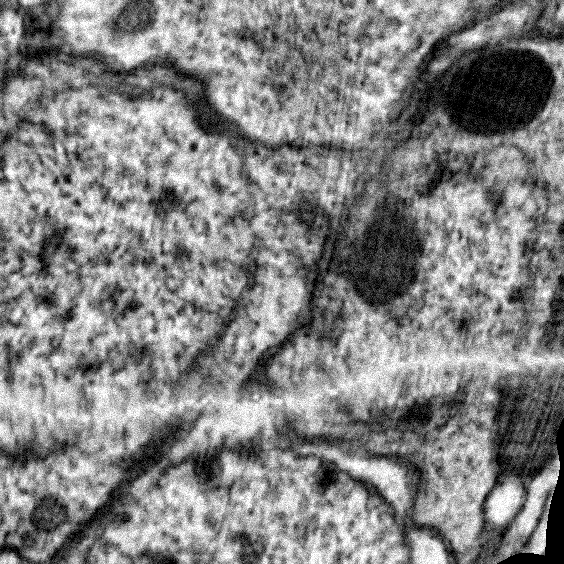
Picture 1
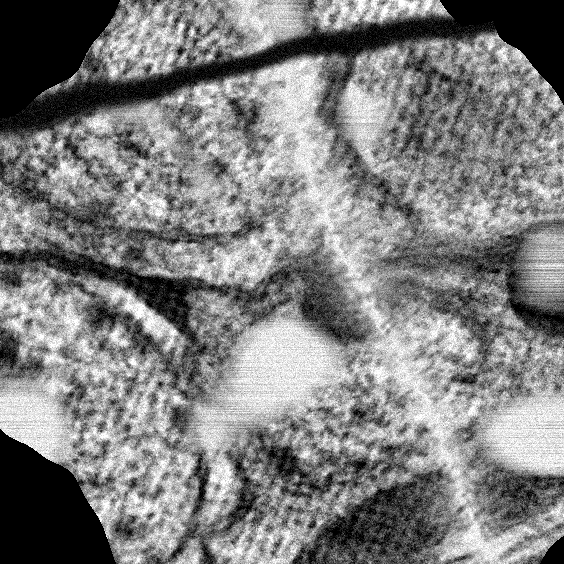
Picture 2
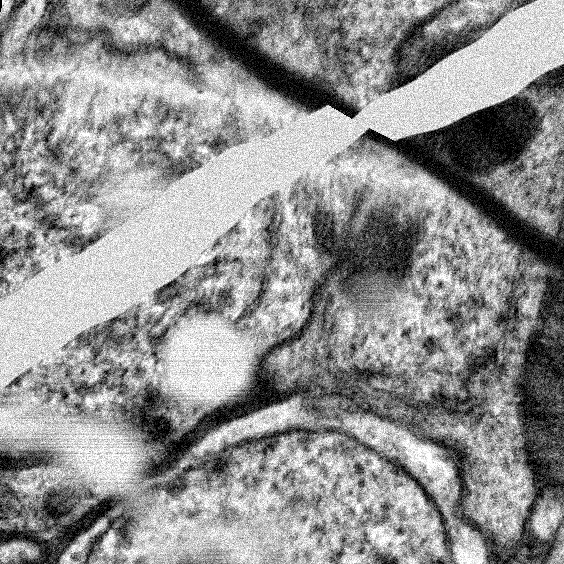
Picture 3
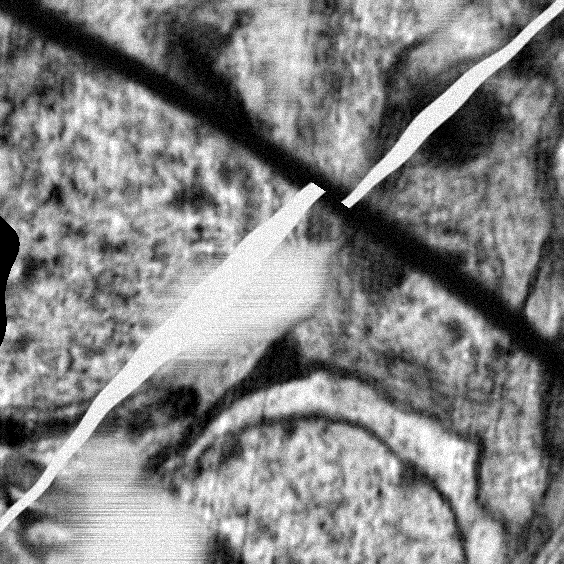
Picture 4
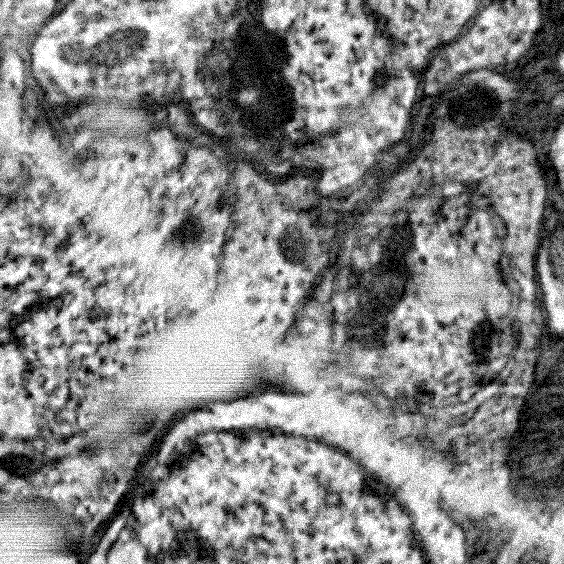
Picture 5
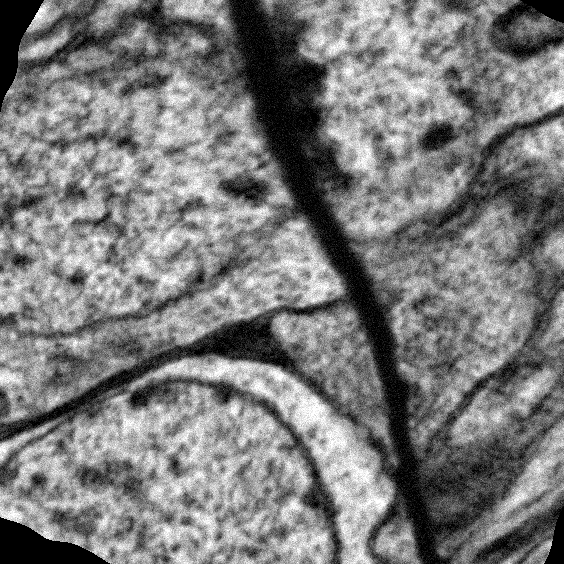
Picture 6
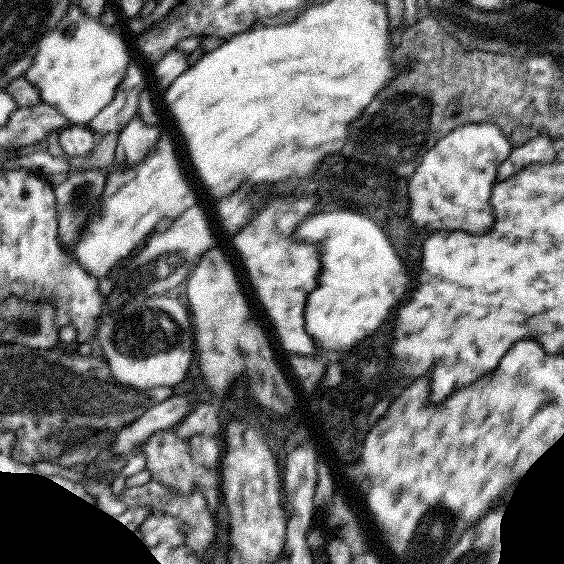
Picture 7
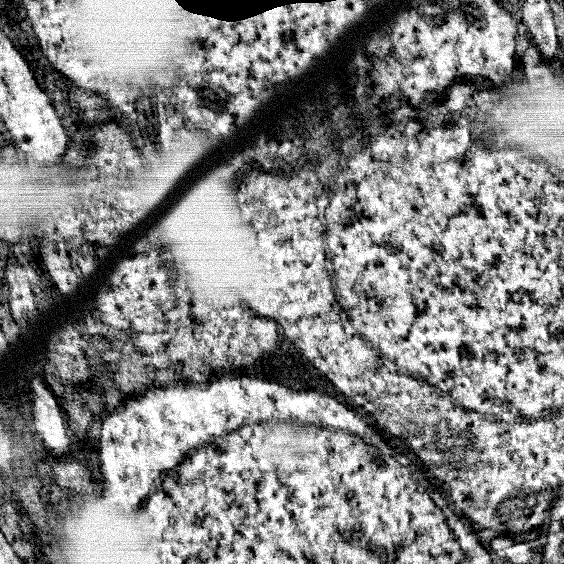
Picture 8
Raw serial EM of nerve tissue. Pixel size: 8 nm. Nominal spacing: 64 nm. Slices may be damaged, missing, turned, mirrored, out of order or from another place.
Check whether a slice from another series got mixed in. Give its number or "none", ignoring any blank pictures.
7

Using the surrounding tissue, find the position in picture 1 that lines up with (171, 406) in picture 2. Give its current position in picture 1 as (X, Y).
(310, 475)

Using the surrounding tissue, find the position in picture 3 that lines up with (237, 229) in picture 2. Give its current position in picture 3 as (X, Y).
(258, 290)

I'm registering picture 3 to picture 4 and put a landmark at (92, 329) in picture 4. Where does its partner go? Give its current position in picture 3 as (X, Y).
(87, 368)

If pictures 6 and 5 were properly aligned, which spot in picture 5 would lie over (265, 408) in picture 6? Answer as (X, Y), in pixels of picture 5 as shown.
(285, 435)

